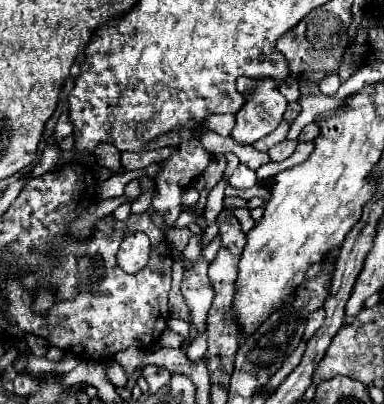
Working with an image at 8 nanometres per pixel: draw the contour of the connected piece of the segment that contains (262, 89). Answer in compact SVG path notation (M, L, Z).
M271 78L259 80L259 86L249 94L243 108L237 112L237 124L231 138L237 144L253 144L263 136L271 134L287 108L285 96L277 90Z

